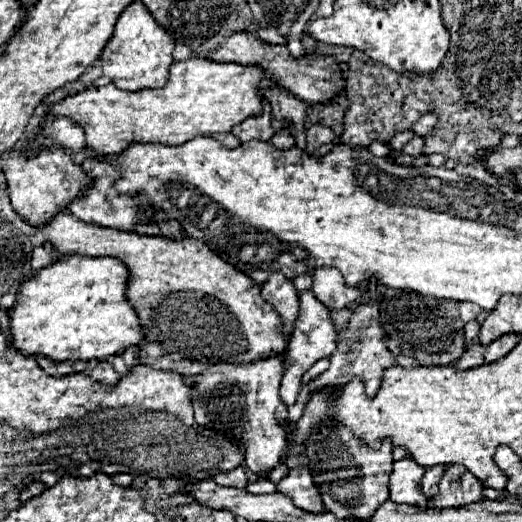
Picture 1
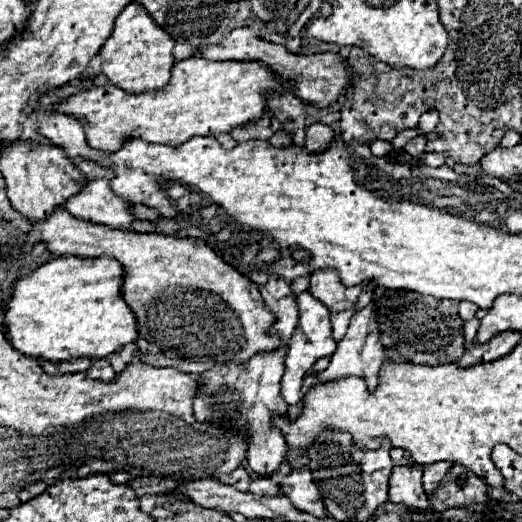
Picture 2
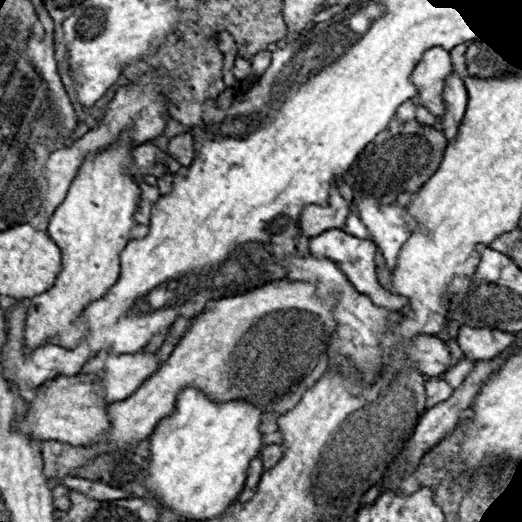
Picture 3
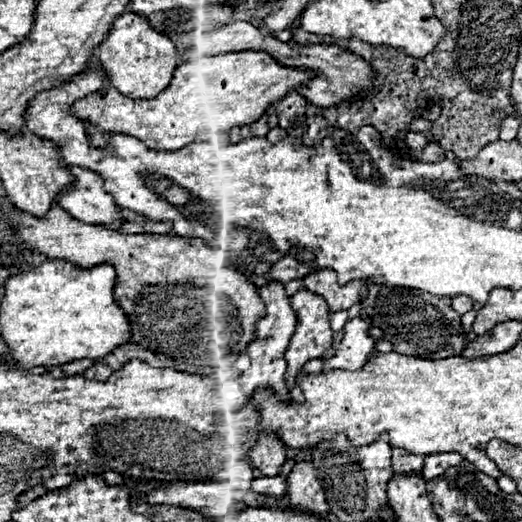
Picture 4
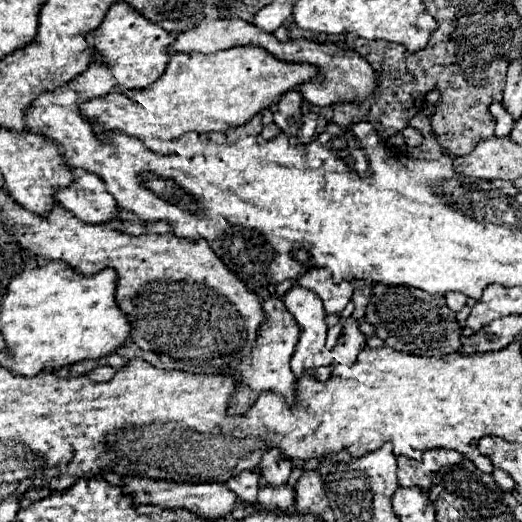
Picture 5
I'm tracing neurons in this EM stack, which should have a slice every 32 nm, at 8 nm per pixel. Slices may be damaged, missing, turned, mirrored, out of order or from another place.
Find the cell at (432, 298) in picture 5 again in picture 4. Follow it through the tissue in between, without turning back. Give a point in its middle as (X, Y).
(421, 326)

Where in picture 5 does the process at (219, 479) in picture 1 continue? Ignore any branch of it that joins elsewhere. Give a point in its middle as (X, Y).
(245, 485)

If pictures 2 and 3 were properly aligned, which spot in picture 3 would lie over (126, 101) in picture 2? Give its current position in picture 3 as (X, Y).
(54, 295)

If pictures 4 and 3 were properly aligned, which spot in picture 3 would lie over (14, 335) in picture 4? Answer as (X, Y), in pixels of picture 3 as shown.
(194, 509)

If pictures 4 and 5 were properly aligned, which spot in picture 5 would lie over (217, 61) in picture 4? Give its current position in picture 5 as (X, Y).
(213, 59)

